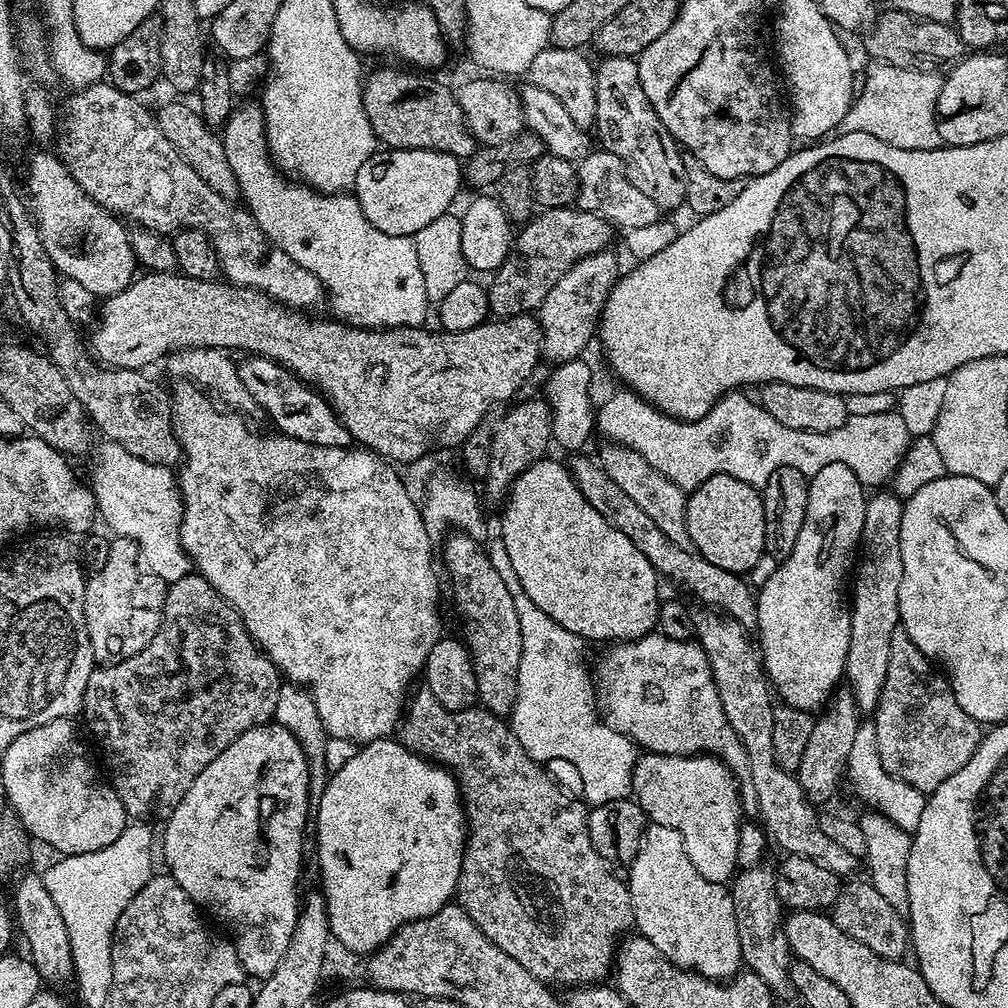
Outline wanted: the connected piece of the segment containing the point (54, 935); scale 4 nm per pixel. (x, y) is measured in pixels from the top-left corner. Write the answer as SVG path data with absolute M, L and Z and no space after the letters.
M27 872L15 881L16 889L12 892L12 900L10 899L15 927L28 943L27 959L32 961L45 985L56 986L52 984L64 984L67 980L69 983L74 976L74 962L70 954L70 936L66 934L66 922L62 922L62 914L58 906L54 906L50 890L46 890L43 875L35 876L34 873Z

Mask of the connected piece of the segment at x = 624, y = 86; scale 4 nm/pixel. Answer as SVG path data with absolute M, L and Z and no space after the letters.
M604 56L601 59L601 64L598 63L594 68L594 94L596 95L596 123L594 125L594 132L597 132L600 135L600 140L602 143L603 151L609 152L610 154L618 154L618 158L622 158L622 162L624 163L624 169L626 170L626 178L630 178L630 182L634 182L634 186L638 186L638 190L642 190L642 194L646 194L646 198L650 198L650 202L654 202L657 206L660 207L661 210L668 210L668 208L676 208L681 207L684 204L684 195L686 194L686 170L684 169L684 156L682 155L681 149L678 147L676 139L668 133L666 130L666 126L662 126L662 122L658 118L658 114L654 114L654 106L650 106L650 102L646 98L646 90L642 90L642 82L638 78L638 66L636 65L636 60L631 56Z

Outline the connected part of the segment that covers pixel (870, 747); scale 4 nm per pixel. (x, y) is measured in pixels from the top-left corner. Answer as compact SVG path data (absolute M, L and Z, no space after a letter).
M866 718L861 721L858 733L854 736L854 746L851 747L846 774L861 800L868 804L866 806L871 811L883 814L900 829L910 834L916 832L922 820L927 795L908 782L902 782L901 779L886 773L878 753L877 728L873 719Z

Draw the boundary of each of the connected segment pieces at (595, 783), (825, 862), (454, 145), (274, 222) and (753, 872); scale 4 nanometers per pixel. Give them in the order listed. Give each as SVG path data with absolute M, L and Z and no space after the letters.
M499 538L490 540L486 544L490 566L494 566L506 590L510 590L510 598L514 598L514 607L518 610L518 623L522 625L518 690L510 717L512 733L530 758L541 762L565 760L573 764L584 787L583 799L589 805L629 799L638 745L604 723L598 711L593 677L580 661L580 637L556 624L550 614L530 602L522 590L522 582L518 582L518 574L514 574L510 554L506 554L506 542Z
M696 610L692 614L696 623L695 639L703 646L708 656L712 677L718 686L718 698L722 698L726 718L746 750L748 769L756 795L756 809L771 843L775 847L777 844L778 847L785 848L783 851L787 855L810 858L810 862L818 862L822 870L830 870L836 876L848 878L856 868L858 857L844 850L829 835L822 834L817 824L817 805L811 804L806 798L795 775L778 766L775 761L774 692L759 651L754 647L753 641L752 644L748 641L749 629L744 628L737 620L725 618L715 611L704 611L708 612Z
M380 68L369 76L367 73L362 84L366 118L370 118L377 141L389 149L434 150L450 154L461 162L467 160L478 145L466 126L455 91L439 84L432 77L435 75L400 68Z
M259 103L233 107L228 121L224 123L222 139L226 162L230 162L230 170L234 170L234 178L240 187L243 207L251 212L272 247L290 254L302 270L308 270L314 278L318 278L325 290L327 303L332 303L333 310L337 312L335 315L341 321L373 330L418 328L425 323L430 301L426 294L426 282L422 282L422 266L418 266L418 250L413 237L391 236L378 230L378 226L366 218L355 195L317 192L303 182L293 182L281 175L276 165L270 162L264 138L264 110Z
M761 862L753 868L746 868L735 873L730 884L732 901L734 902L734 918L738 918L738 940L740 957L747 971L758 974L766 986L781 1001L797 999L796 989L788 977L790 949L782 923L782 905L776 893L775 863Z

